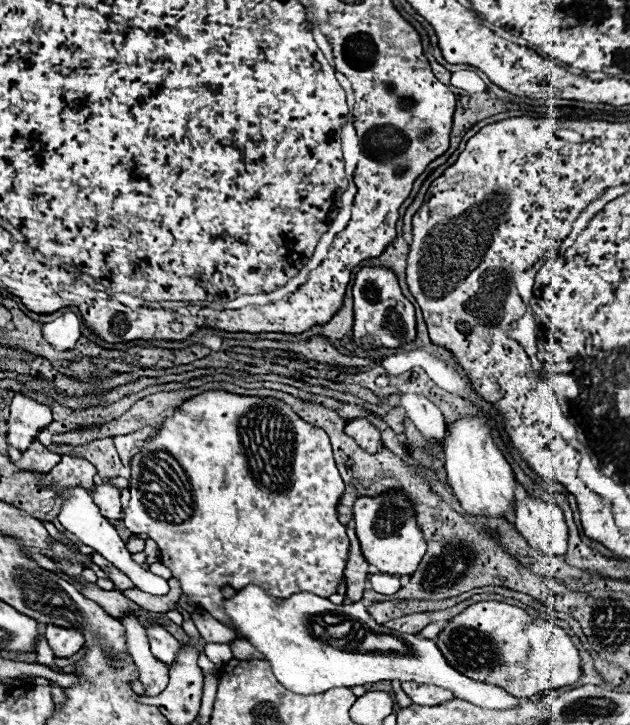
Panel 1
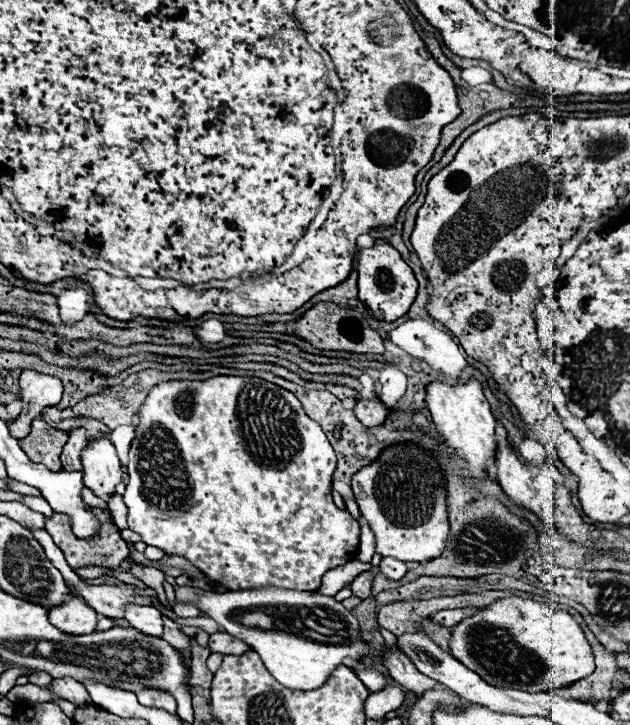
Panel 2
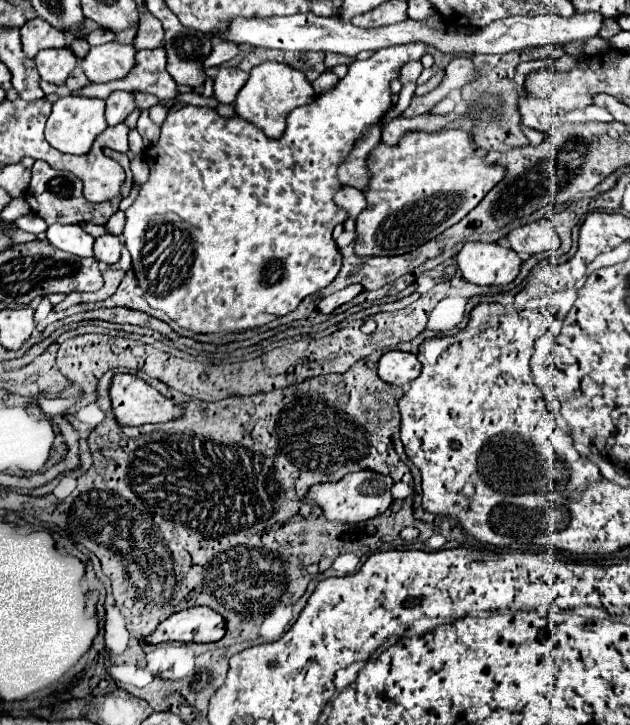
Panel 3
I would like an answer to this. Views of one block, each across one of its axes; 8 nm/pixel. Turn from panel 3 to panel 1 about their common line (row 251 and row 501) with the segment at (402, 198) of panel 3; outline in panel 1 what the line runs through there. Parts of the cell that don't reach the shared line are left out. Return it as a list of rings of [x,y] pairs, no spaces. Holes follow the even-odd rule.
[[[402,490],[384,492],[378,496],[358,496],[354,502],[354,520],[364,558],[374,564],[378,572],[404,576],[418,568],[428,544],[416,522],[414,504]]]

